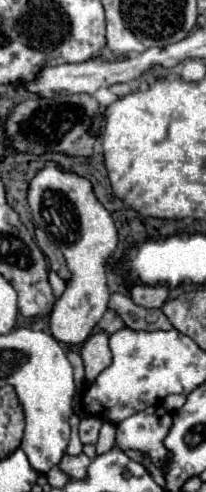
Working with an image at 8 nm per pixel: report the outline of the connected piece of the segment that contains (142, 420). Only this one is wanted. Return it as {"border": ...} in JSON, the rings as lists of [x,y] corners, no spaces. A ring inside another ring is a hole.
{"border":[[[152,406],[148,410],[142,410],[140,414],[134,414],[124,422],[116,424],[116,446],[120,450],[134,448],[146,452],[150,454],[154,464],[162,468],[168,452],[164,450],[164,446],[160,446],[160,442],[168,432],[170,424],[170,412],[164,406]]]}

